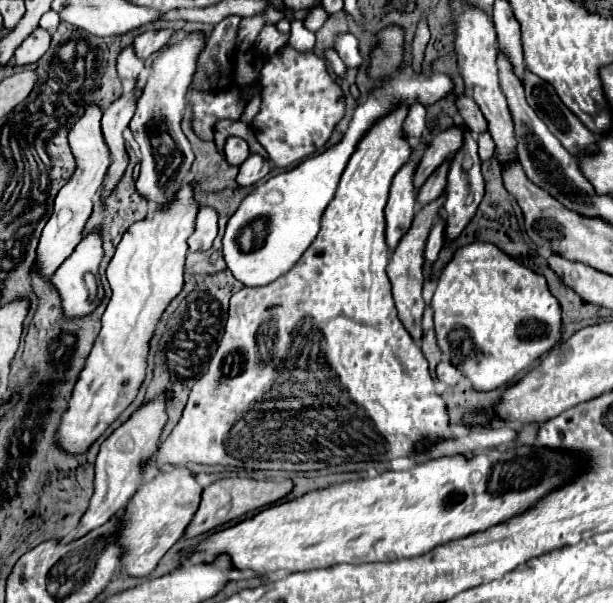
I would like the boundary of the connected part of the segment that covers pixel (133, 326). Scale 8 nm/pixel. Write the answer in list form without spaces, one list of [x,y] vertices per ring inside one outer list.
[[[192,182],[182,184],[182,190],[174,194],[174,200],[166,204],[164,208],[156,208],[150,218],[144,218],[128,228],[128,232],[122,236],[116,254],[106,270],[106,278],[112,288],[112,298],[108,302],[108,308],[102,316],[102,330],[94,342],[94,348],[86,360],[84,370],[80,372],[80,378],[74,386],[70,406],[66,414],[62,416],[62,424],[58,428],[58,442],[60,446],[70,454],[82,454],[90,444],[116,420],[116,416],[134,400],[140,382],[144,380],[146,372],[146,354],[148,354],[148,342],[152,338],[154,326],[160,318],[160,314],[166,310],[168,302],[182,290],[184,284],[184,264],[188,254],[188,238],[194,232],[194,218],[200,210],[198,200],[194,198],[194,186]]]

